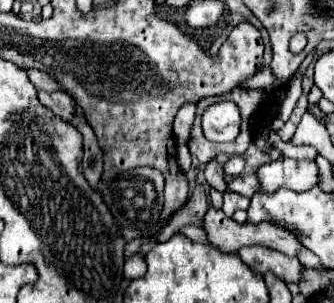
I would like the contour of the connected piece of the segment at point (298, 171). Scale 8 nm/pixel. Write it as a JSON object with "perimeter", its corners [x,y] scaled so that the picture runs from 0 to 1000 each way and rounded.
{"perimeter":[[[832,525],[796,538],[772,558],[772,584],[784,604],[778,630],[814,637],[838,617],[862,617],[880,630],[916,630],[952,611],[952,545],[946,531],[880,531],[880,525]]]}

